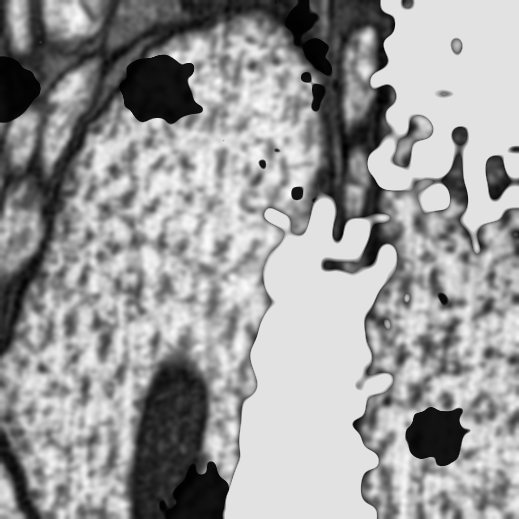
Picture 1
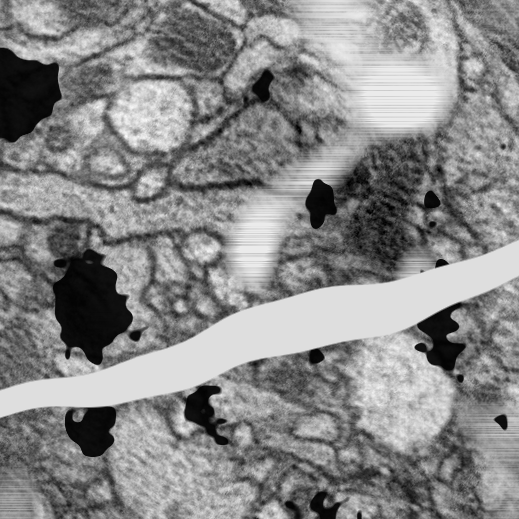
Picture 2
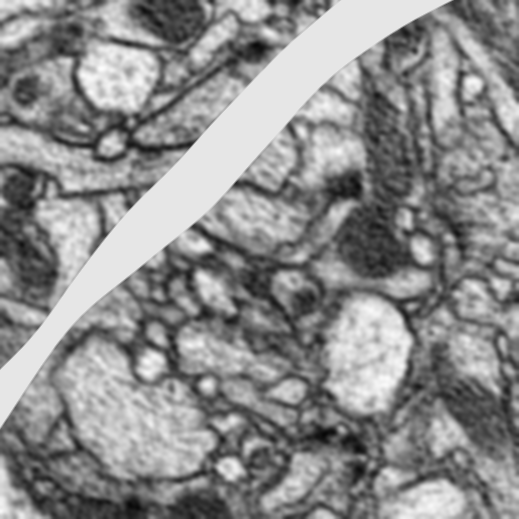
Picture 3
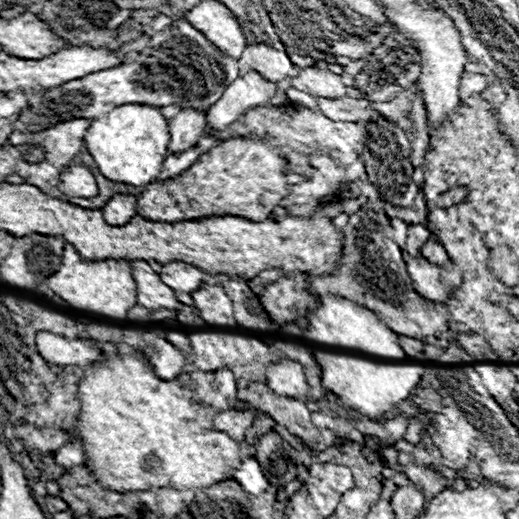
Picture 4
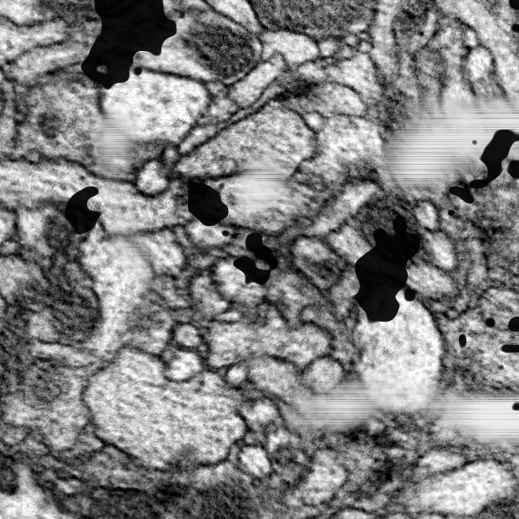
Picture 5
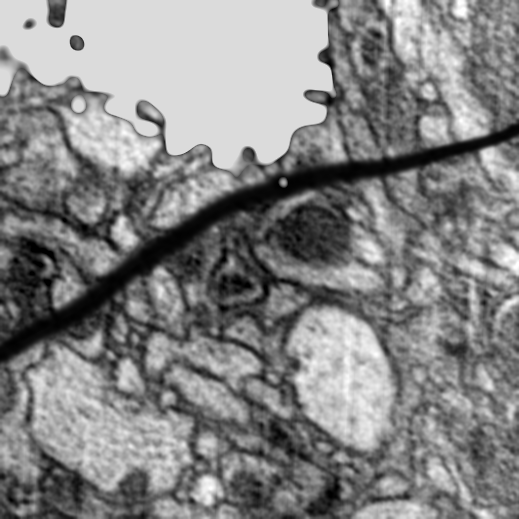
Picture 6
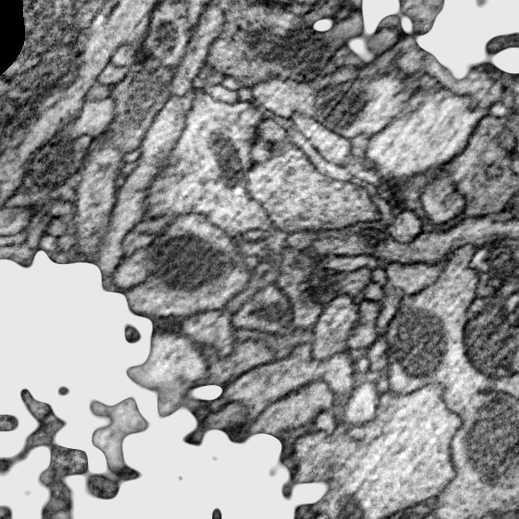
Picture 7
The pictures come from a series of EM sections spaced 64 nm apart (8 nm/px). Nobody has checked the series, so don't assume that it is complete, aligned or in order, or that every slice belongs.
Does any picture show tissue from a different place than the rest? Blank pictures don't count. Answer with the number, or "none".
1

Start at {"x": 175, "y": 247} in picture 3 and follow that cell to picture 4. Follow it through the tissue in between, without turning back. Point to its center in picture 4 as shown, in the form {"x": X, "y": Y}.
{"x": 182, "y": 278}

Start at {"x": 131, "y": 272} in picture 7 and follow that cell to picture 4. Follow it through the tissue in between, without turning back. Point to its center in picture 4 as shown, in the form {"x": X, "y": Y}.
{"x": 424, "y": 277}

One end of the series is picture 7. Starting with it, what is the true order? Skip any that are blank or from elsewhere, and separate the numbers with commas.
7, 6, 5, 3, 2, 4

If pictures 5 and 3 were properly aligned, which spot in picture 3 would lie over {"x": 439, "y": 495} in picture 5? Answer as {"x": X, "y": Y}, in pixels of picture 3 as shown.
{"x": 393, "y": 508}

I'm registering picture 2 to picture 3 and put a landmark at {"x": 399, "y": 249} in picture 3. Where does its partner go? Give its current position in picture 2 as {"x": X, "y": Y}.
{"x": 414, "y": 246}

